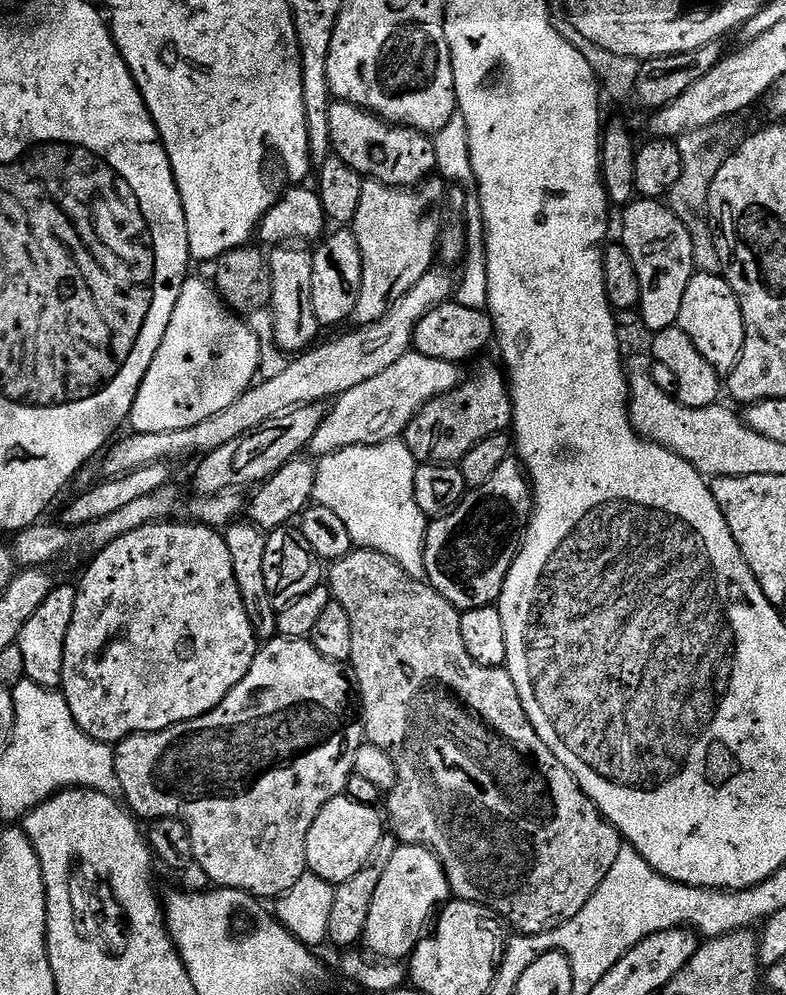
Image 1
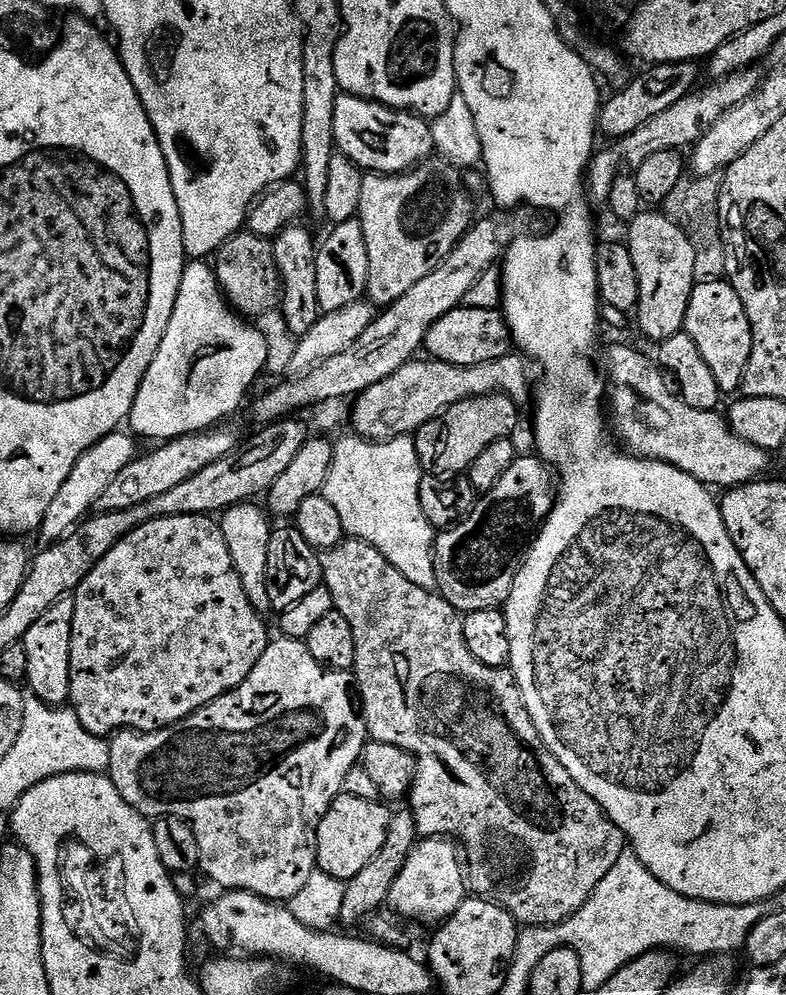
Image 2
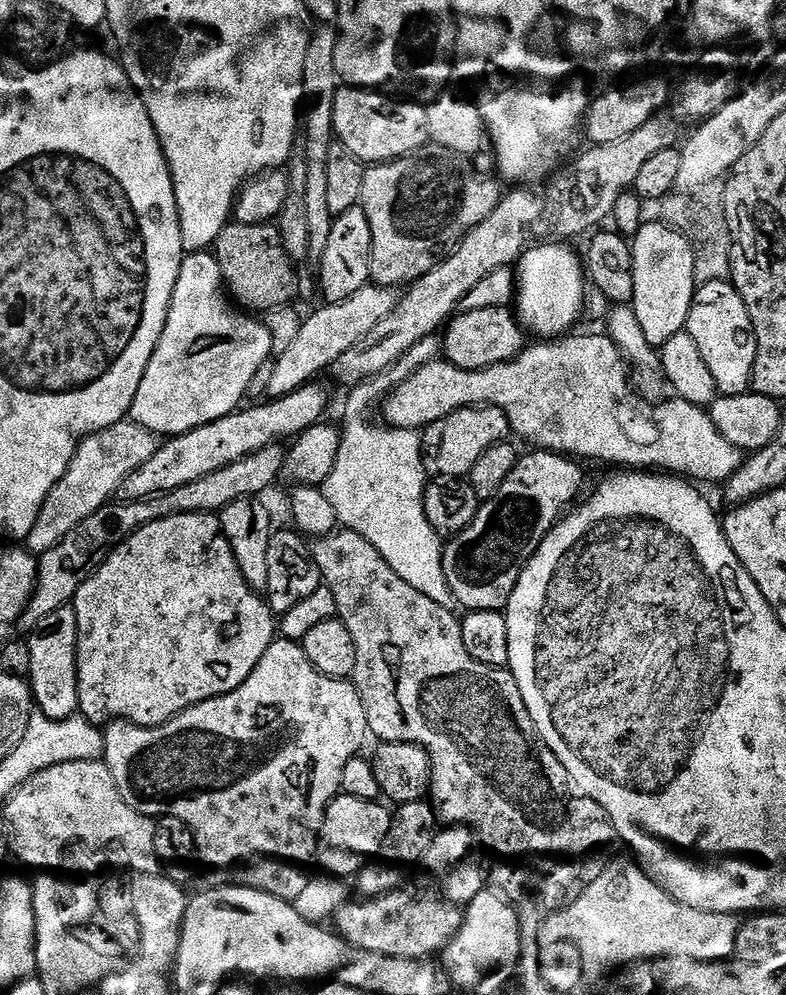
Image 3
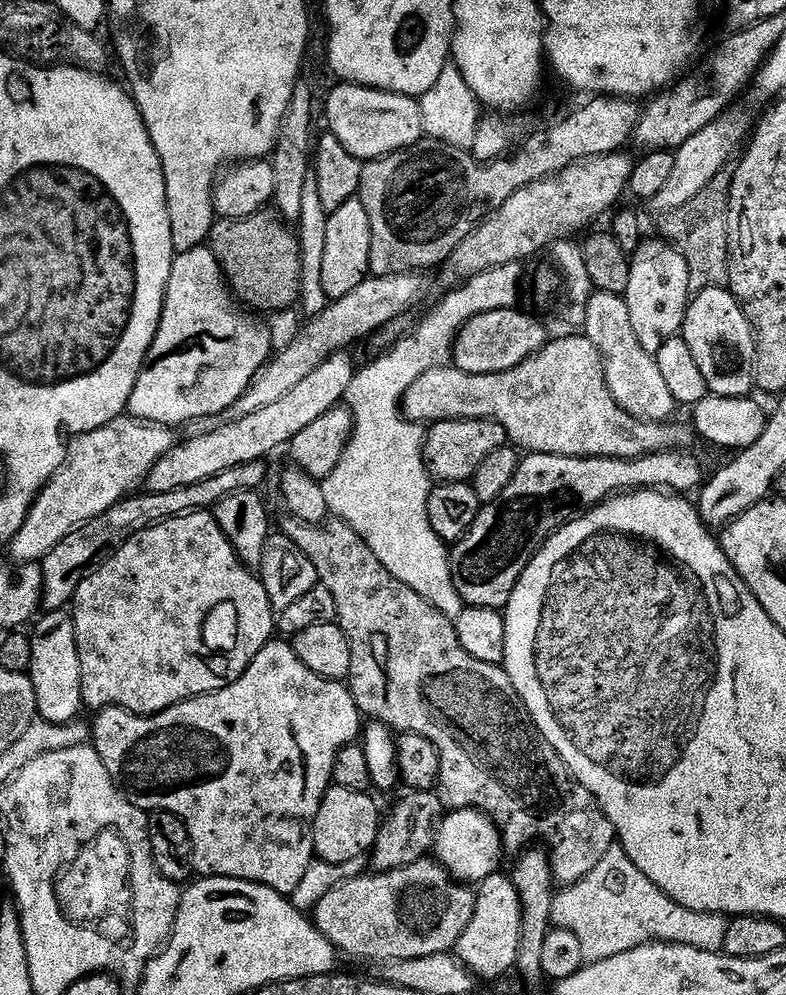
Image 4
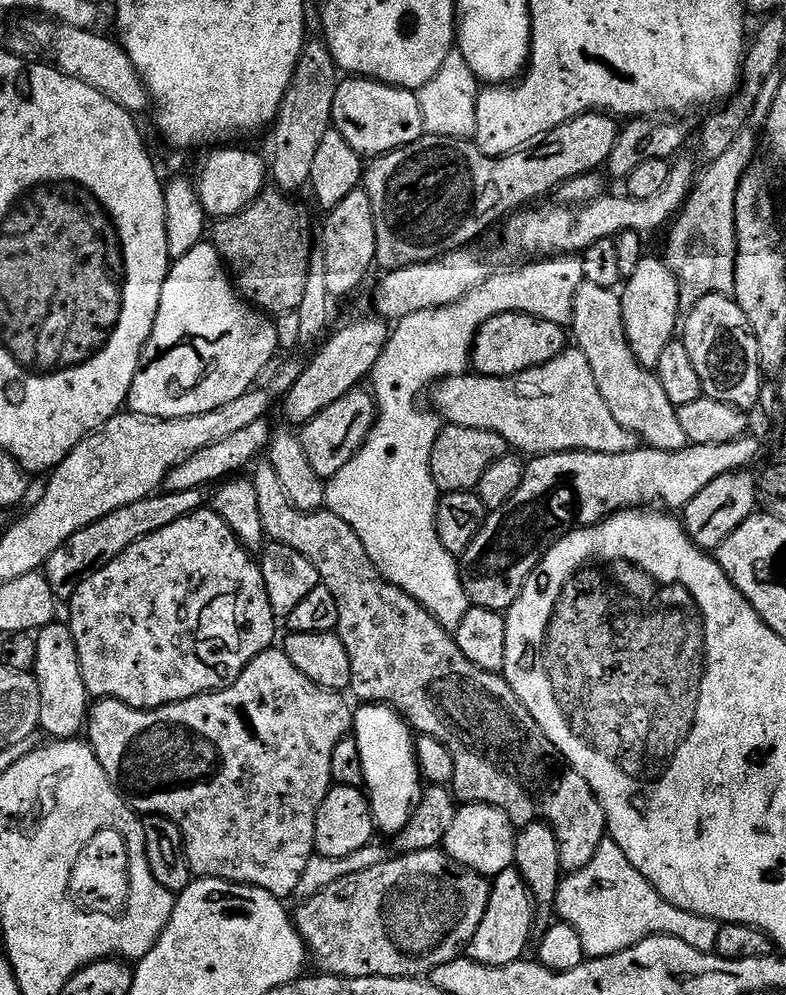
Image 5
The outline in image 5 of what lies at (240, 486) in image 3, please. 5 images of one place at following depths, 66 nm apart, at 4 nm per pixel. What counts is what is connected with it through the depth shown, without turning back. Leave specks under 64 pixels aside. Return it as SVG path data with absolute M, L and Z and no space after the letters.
M203 487L185 492L165 491L164 496L160 495L153 494L146 500L127 504L106 514L106 518L102 518L98 522L78 530L70 538L66 538L66 542L62 542L62 546L58 546L58 550L54 550L54 554L50 554L46 565L46 575L50 582L50 590L55 594L57 601L71 601L78 586L82 586L82 582L89 576L102 570L110 562L114 562L114 558L118 558L118 554L122 554L122 550L129 548L134 542L162 530L162 526L170 526L170 522L178 522L178 518L188 516L205 507L206 504L206 492Z

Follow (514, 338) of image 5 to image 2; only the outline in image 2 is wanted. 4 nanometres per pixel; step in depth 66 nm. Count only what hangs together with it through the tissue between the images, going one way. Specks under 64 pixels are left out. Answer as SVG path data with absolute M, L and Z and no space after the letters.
M461 306L450 310L450 314L442 314L442 318L430 326L424 339L423 351L433 360L469 368L507 356L512 347L512 334L497 309Z

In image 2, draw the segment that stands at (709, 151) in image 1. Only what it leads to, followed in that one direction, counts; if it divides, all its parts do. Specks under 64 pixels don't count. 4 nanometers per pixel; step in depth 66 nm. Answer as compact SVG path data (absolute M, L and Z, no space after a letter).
M719 175L685 178L674 186L670 198L666 198L662 205L663 211L683 230L686 238L690 238L690 246L694 246L694 278L697 284L725 279L726 246L722 242L718 210L720 182Z

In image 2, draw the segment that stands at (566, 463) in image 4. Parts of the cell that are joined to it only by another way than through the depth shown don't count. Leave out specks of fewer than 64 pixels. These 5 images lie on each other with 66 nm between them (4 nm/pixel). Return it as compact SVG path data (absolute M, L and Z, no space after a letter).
M532 454L517 455L510 470L498 478L498 486L483 493L464 519L435 537L432 557L439 595L461 614L503 609L540 525L552 513L553 503L554 476L548 465Z

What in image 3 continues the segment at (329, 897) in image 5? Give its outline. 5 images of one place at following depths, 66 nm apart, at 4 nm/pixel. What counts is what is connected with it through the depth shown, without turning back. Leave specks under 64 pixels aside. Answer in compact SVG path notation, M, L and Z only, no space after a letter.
M404 891L360 898L357 904L343 904L334 917L339 935L353 948L390 958L422 960L435 957L435 952L436 955L443 953L462 926L463 911L447 898L439 900L436 896L415 896L412 892Z

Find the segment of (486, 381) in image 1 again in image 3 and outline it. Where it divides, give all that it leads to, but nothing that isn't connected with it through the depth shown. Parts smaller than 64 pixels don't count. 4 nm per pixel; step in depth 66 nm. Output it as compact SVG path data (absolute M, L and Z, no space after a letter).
M477 406L458 410L423 429L424 471L429 477L440 480L471 477L478 458L494 445L505 443L507 436L504 435L509 435L509 432L508 419L501 408Z

